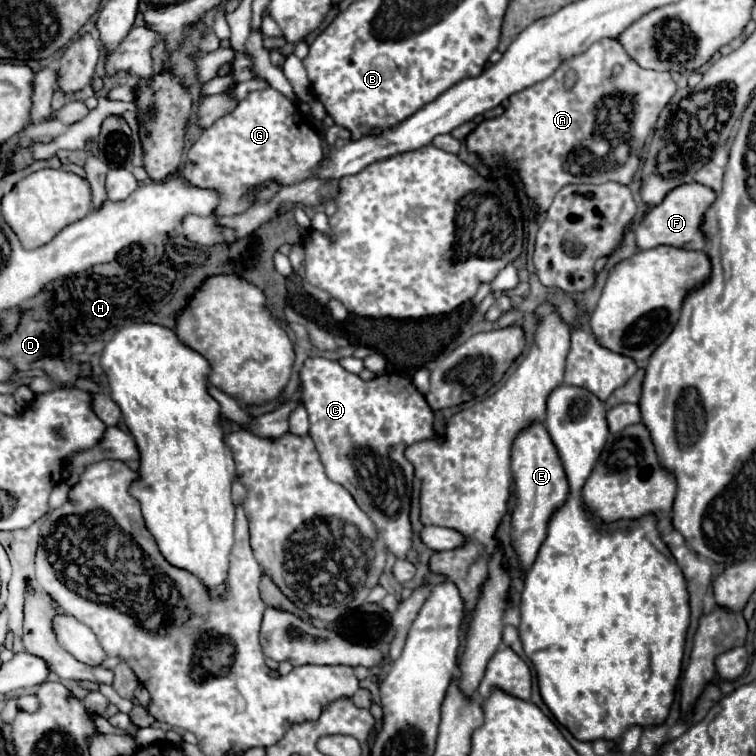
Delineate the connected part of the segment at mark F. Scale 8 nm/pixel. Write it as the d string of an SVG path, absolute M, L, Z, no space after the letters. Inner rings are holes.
M685 183L685 185L675 187L649 215L643 217L643 221L635 229L637 247L653 249L659 245L671 245L671 247L681 247L681 249L689 249L689 251L703 251L707 241L705 241L699 225L701 225L701 219L703 219L707 207L713 201L715 201L715 193L701 183Z

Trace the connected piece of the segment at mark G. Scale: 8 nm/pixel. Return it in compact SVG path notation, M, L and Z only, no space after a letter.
M265 87L259 91L251 91L229 115L221 117L209 129L201 133L201 137L193 143L187 155L187 163L181 169L181 175L197 187L217 189L221 193L221 205L215 215L237 215L249 209L253 203L251 199L243 199L243 193L257 183L267 179L279 179L283 185L293 185L307 179L309 171L321 161L323 157L323 143L319 135L301 119L295 103L283 97L273 87Z

